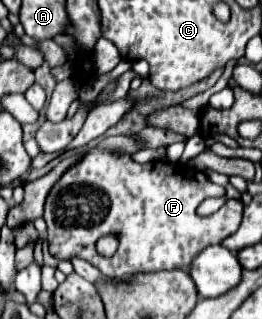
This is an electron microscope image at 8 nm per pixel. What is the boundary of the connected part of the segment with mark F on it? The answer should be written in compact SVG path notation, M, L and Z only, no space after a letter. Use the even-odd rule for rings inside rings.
M93 148L93 150L89 150L89 152L83 156L81 164L69 168L69 170L61 176L61 180L53 186L53 190L51 190L49 196L47 196L43 218L45 218L45 222L47 222L49 252L51 252L57 260L83 258L83 260L95 264L95 268L99 268L105 276L111 276L111 278L113 278L113 276L127 278L127 276L133 276L133 274L137 274L137 272L159 272L159 270L175 270L175 268L187 270L187 264L191 264L191 260L193 260L203 248L213 246L213 244L219 244L223 238L231 236L231 234L239 228L239 224L241 224L243 204L241 204L239 200L227 200L217 212L213 212L213 214L209 214L209 216L199 216L199 214L197 214L197 208L199 208L199 204L201 204L203 200L207 200L207 198L221 198L221 196L225 196L225 188L213 184L213 182L207 178L205 172L197 170L197 168L191 166L191 164L183 164L183 162L163 162L163 160L155 160L155 162L147 162L147 164L137 164L137 162L131 160L131 156L115 156L115 154L111 154L109 150L95 150L95 148ZM111 232L119 234L119 242L121 242L121 244L119 244L119 250L117 250L111 258L105 258L105 256L101 256L101 254L95 250L95 240L101 238L101 236L105 236L105 234L111 234Z

